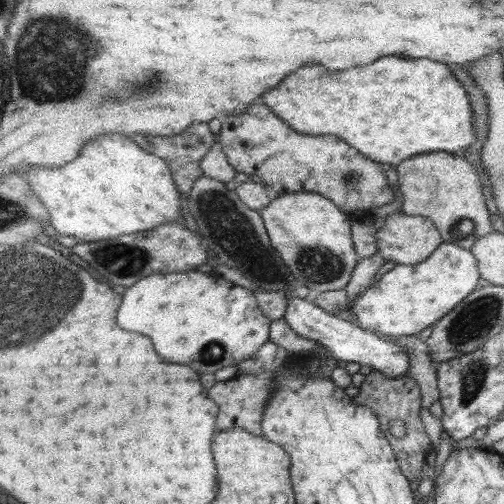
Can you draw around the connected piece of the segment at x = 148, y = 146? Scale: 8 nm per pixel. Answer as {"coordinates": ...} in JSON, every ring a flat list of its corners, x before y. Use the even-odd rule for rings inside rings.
{"coordinates":[[193,122,184,132,172,136,160,136,148,133,138,133,131,136,142,150,163,158,170,167,174,184,180,193,187,194,193,187,194,181,202,176,200,161,211,149,215,142,215,133,210,130,208,123]]}

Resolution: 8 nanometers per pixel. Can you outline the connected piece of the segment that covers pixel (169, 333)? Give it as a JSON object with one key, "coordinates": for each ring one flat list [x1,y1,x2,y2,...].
{"coordinates":[[195,269,176,274,154,274,138,280,124,292,124,302,118,310,118,326,128,332,140,332,154,342,154,348,170,364,186,364,196,372,208,374,224,366,237,366,248,360,269,340,269,327,272,320,258,307,253,292,224,280,215,273,203,274]]}

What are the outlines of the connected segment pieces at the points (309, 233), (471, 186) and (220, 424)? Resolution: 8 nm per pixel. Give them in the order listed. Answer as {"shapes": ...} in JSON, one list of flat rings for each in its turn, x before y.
{"shapes":[[[312,192,278,195,259,213,272,246,296,281,319,293,346,289,360,260,352,244,347,213,330,199]],[[444,151,424,153,403,160,396,168,404,198,402,210,409,215,429,218,444,242,470,250,477,238,493,231,480,177,464,155]],[[263,372,259,375,238,375,226,380,218,381,208,392,208,396,218,406,219,413,216,417,218,431,225,431,240,427,251,435,262,435,261,420,266,401,275,390,275,378,272,373]]]}

